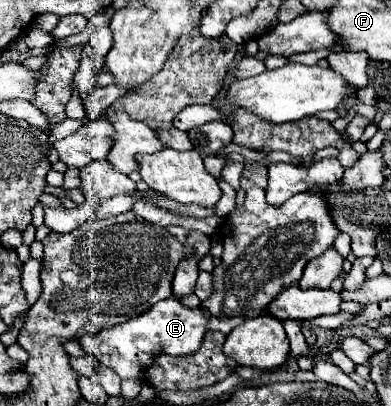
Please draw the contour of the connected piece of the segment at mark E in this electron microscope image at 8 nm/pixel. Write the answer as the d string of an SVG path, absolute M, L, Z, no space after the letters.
M170 298L170 300L160 300L148 312L136 316L134 320L106 328L92 336L82 336L80 342L88 354L92 354L102 364L114 368L122 380L126 378L144 380L142 370L146 364L152 362L156 354L166 352L170 356L184 356L198 350L198 346L202 344L202 336L206 332L208 318L210 318L208 312L202 312L202 308L192 310L178 304L176 298Z

